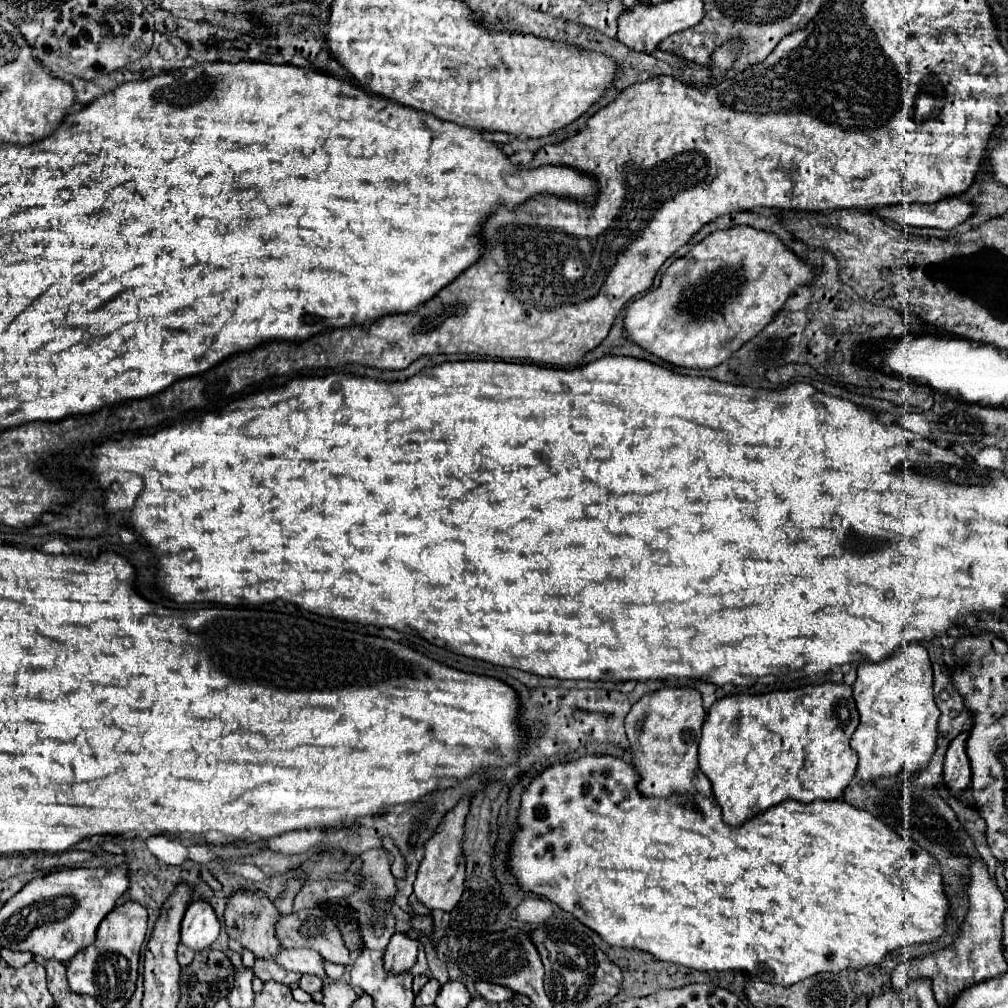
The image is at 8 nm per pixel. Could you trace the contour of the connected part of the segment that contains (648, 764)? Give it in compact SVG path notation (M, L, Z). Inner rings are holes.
M664 687L658 691L646 693L632 705L630 713L626 715L624 727L626 727L630 747L632 747L632 757L634 757L632 763L642 777L638 783L640 793L644 793L648 797L666 797L666 795L682 793L682 791L702 793L706 797L712 795L712 785L698 767L698 743L700 743L700 735L702 735L704 717L706 717L706 711L702 707L702 697L696 689L690 689L690 687L686 687L686 689Z

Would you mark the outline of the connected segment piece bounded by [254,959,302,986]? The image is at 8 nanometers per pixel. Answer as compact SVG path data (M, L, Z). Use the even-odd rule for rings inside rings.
M256 959L256 963L254 963L254 973L256 973L262 981L274 980L288 986L297 983L302 977L300 973L280 969L274 961L268 961L268 959ZM288 975L290 975L290 977L288 977Z

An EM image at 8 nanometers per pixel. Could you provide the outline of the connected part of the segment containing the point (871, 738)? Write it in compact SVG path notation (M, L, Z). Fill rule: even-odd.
M908 643L900 655L878 663L860 663L854 699L860 725L852 735L852 747L858 753L856 773L862 781L894 777L904 769L918 771L928 765L936 751L940 711L932 695L932 667L924 645Z

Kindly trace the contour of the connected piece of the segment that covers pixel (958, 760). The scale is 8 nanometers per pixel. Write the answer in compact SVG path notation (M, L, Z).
M960 733L948 747L944 759L944 785L952 795L960 795L970 785L970 759L966 755L966 739L968 733Z

